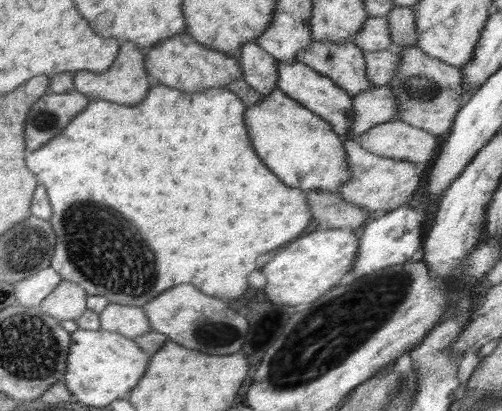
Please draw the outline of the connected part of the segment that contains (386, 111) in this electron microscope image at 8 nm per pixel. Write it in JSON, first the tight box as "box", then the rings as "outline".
{"box":[350,85,398,136],"outline":[[[387,85],[369,88],[352,96],[354,118],[350,133],[360,136],[368,129],[383,122],[393,120],[398,112],[396,95],[392,94]]]}

